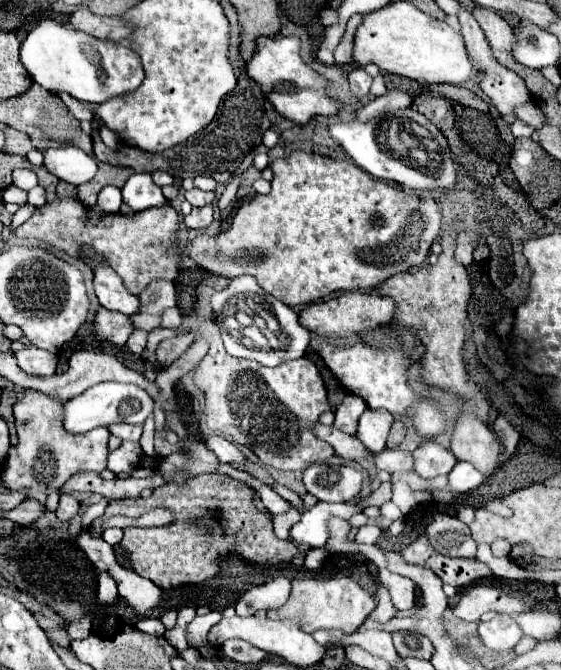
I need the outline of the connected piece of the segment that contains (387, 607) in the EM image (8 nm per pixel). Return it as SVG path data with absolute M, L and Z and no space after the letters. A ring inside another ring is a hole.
M378 583L376 597L378 597L378 607L374 609L374 617L370 617L370 619L376 621L376 623L388 623L390 619L396 617L396 609L392 607L392 601L390 601L390 595L388 595L388 589L386 589L382 583Z

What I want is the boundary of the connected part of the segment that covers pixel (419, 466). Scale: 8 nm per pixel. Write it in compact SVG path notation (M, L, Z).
M424 441L414 451L414 467L418 475L424 479L430 479L436 475L448 475L454 463L456 463L456 457L434 441Z

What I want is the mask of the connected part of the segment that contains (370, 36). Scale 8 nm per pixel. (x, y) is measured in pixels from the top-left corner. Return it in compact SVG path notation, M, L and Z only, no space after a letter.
M408 1L390 3L376 13L364 15L364 23L354 37L354 61L358 65L374 63L380 71L396 73L418 83L462 85L480 73L472 63L464 37L446 21L434 19Z

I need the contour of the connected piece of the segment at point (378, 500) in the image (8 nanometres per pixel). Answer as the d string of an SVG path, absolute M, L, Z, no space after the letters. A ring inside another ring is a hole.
M382 483L370 497L362 499L356 506L364 509L368 507L368 505L384 505L384 503L390 501L390 497L392 497L392 487L390 487L390 483Z

